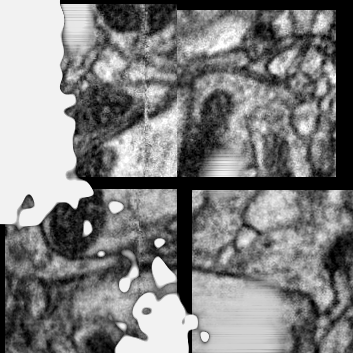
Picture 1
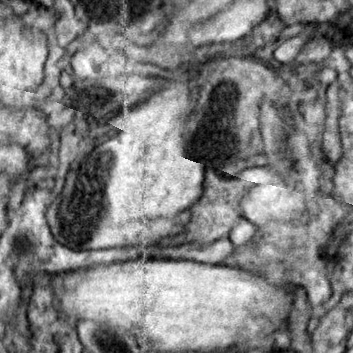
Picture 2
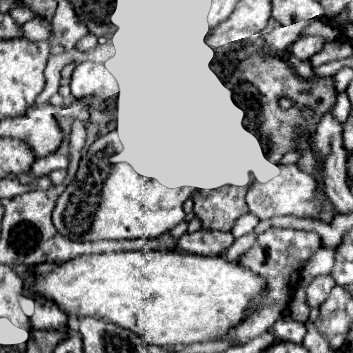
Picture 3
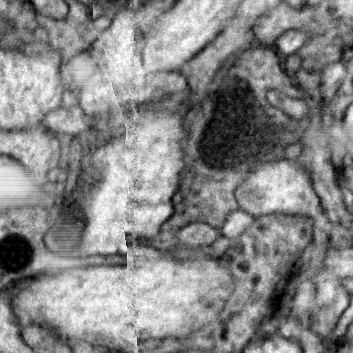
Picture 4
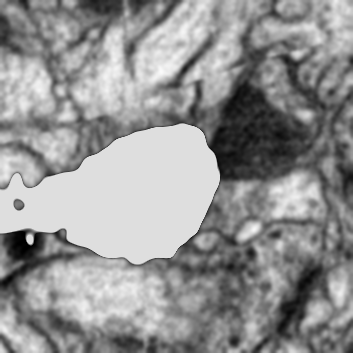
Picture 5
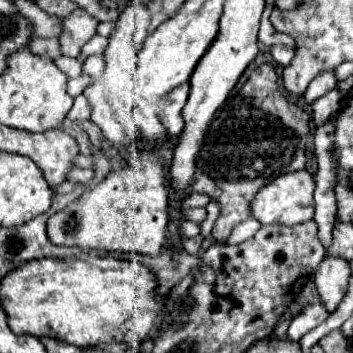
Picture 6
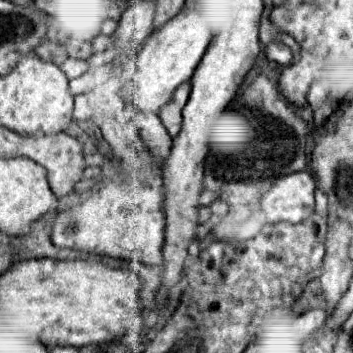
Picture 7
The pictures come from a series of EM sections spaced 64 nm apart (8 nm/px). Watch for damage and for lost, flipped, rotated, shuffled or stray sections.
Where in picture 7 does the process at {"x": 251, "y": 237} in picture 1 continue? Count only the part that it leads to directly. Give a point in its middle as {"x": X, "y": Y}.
{"x": 252, "y": 227}

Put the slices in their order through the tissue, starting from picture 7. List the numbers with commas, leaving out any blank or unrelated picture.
7, 6, 5, 4, 3, 2, 1

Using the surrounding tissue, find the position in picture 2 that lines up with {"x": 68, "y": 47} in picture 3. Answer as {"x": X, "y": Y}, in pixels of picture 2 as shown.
{"x": 69, "y": 38}

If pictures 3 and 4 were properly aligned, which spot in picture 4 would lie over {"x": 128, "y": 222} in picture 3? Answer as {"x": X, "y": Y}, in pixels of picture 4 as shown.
{"x": 117, "y": 237}

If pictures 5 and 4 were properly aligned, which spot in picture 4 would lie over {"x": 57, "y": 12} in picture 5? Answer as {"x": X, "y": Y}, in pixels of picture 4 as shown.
{"x": 67, "y": 19}

